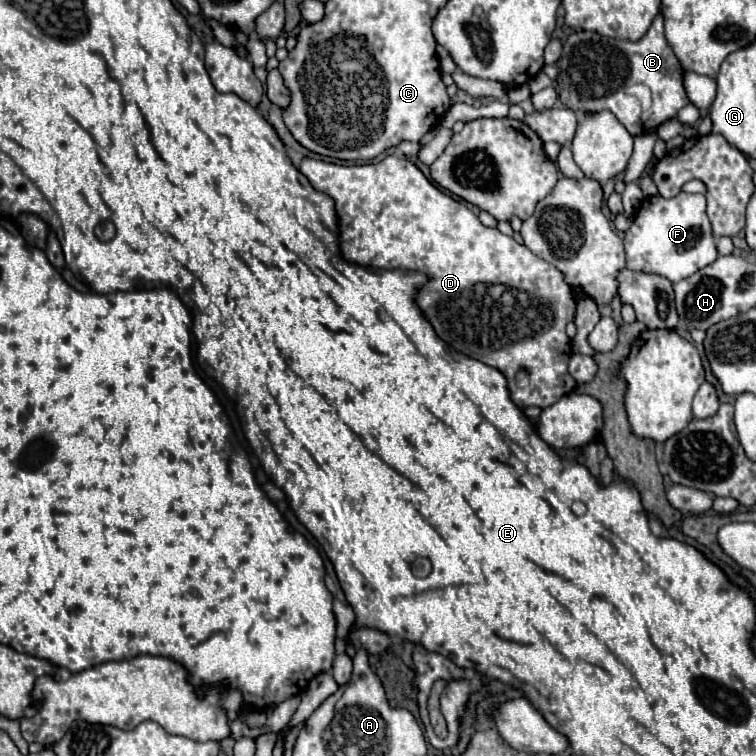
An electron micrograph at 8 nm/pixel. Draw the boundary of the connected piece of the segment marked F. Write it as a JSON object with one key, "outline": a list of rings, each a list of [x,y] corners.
{"outline":[[[680,192],[674,198],[646,198],[636,210],[630,228],[624,232],[624,250],[626,268],[646,274],[660,274],[670,282],[684,280],[706,264],[712,264],[718,250],[712,224],[706,214],[706,196]]]}

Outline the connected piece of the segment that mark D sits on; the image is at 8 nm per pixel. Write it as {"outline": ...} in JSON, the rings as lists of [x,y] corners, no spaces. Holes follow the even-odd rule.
{"outline":[[[386,156],[382,162],[364,166],[338,166],[324,160],[304,158],[300,172],[310,178],[310,184],[318,192],[334,198],[336,212],[340,216],[342,256],[348,262],[366,268],[428,272],[430,282],[420,290],[418,306],[434,326],[436,334],[454,350],[498,368],[508,378],[512,398],[520,408],[548,408],[566,392],[576,388],[574,378],[568,374],[572,348],[570,338],[566,336],[566,324],[574,320],[576,314],[576,300],[572,286],[566,284],[564,274],[556,266],[534,256],[512,236],[484,226],[470,208],[436,188],[428,178],[424,178],[422,170],[406,158]],[[518,370],[528,374],[528,388],[516,386],[514,374]]]}

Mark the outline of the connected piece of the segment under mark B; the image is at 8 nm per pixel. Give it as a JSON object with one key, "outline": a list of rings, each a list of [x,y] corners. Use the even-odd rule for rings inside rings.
{"outline":[[[658,14],[652,22],[652,26],[648,28],[648,32],[636,40],[636,42],[624,42],[624,40],[616,40],[616,38],[606,38],[600,36],[596,32],[586,32],[586,30],[576,30],[568,36],[568,40],[564,42],[564,52],[560,56],[560,60],[556,62],[558,68],[558,96],[562,100],[564,106],[568,106],[570,110],[582,110],[582,112],[602,112],[602,110],[610,110],[616,114],[616,118],[626,126],[626,130],[632,136],[640,136],[646,134],[654,128],[658,128],[662,122],[670,120],[672,116],[676,116],[676,112],[680,108],[684,108],[690,100],[684,92],[682,86],[682,66],[678,64],[678,58],[674,56],[672,48],[666,44],[664,38],[664,18]],[[632,84],[644,84],[652,90],[652,106],[648,110],[640,110],[638,102],[634,96],[626,94],[626,88]]]}

